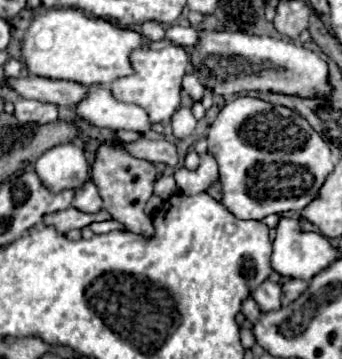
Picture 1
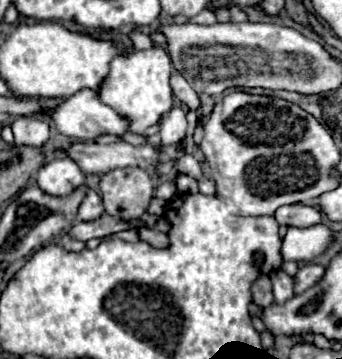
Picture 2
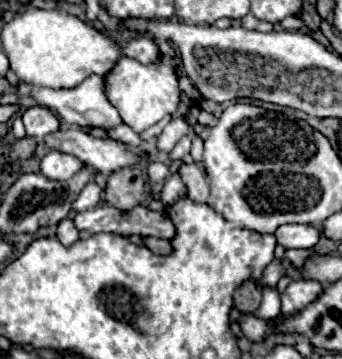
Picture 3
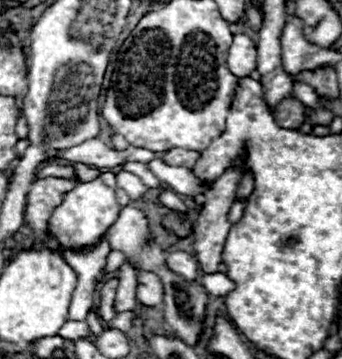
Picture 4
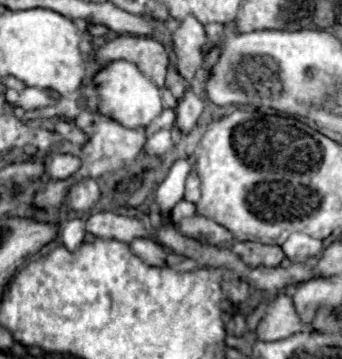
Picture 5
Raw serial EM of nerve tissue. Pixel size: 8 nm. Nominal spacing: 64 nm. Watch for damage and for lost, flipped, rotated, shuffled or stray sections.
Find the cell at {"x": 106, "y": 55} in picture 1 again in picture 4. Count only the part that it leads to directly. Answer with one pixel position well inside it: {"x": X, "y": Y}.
{"x": 33, "y": 295}

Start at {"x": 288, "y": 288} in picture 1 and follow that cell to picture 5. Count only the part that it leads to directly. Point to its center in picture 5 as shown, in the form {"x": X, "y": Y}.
{"x": 313, "y": 295}

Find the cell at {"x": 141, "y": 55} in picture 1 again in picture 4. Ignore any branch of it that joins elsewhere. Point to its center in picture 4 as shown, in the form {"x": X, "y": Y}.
{"x": 86, "y": 213}

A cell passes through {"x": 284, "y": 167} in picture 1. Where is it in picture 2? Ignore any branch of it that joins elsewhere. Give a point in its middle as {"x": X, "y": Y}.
{"x": 265, "y": 153}

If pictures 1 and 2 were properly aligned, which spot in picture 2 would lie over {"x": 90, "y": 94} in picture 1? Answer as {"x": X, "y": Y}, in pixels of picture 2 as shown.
{"x": 81, "y": 104}

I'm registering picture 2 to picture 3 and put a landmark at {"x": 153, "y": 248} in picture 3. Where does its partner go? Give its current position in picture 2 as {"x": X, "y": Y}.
{"x": 161, "y": 250}

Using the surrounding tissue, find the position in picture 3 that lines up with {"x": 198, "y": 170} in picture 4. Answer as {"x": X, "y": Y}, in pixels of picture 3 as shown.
{"x": 182, "y": 206}

